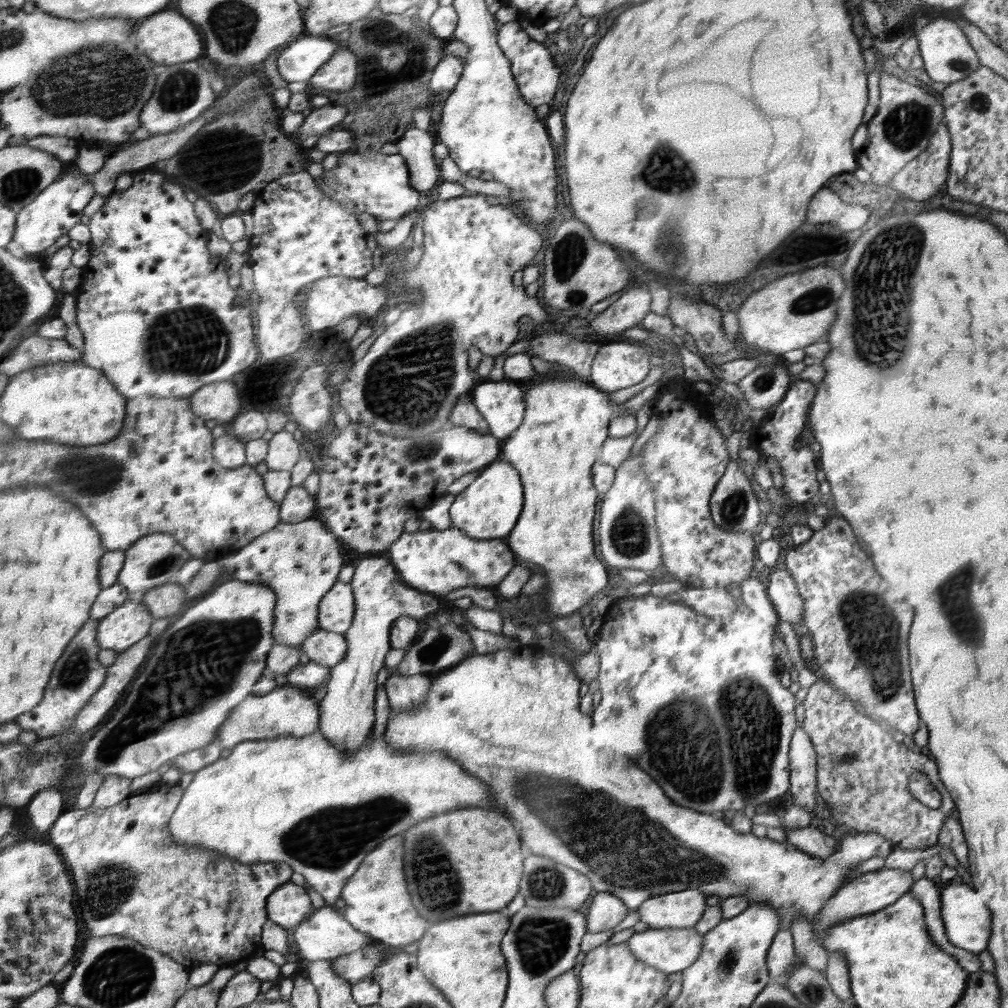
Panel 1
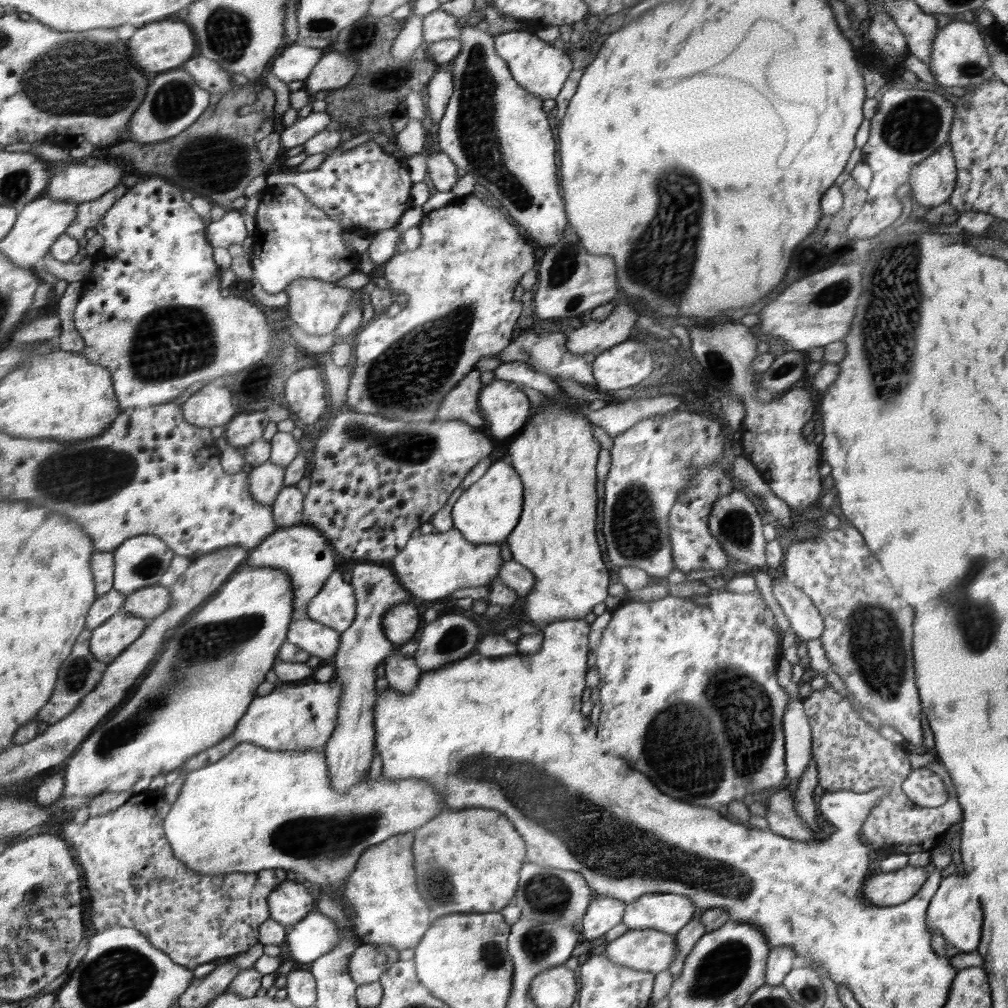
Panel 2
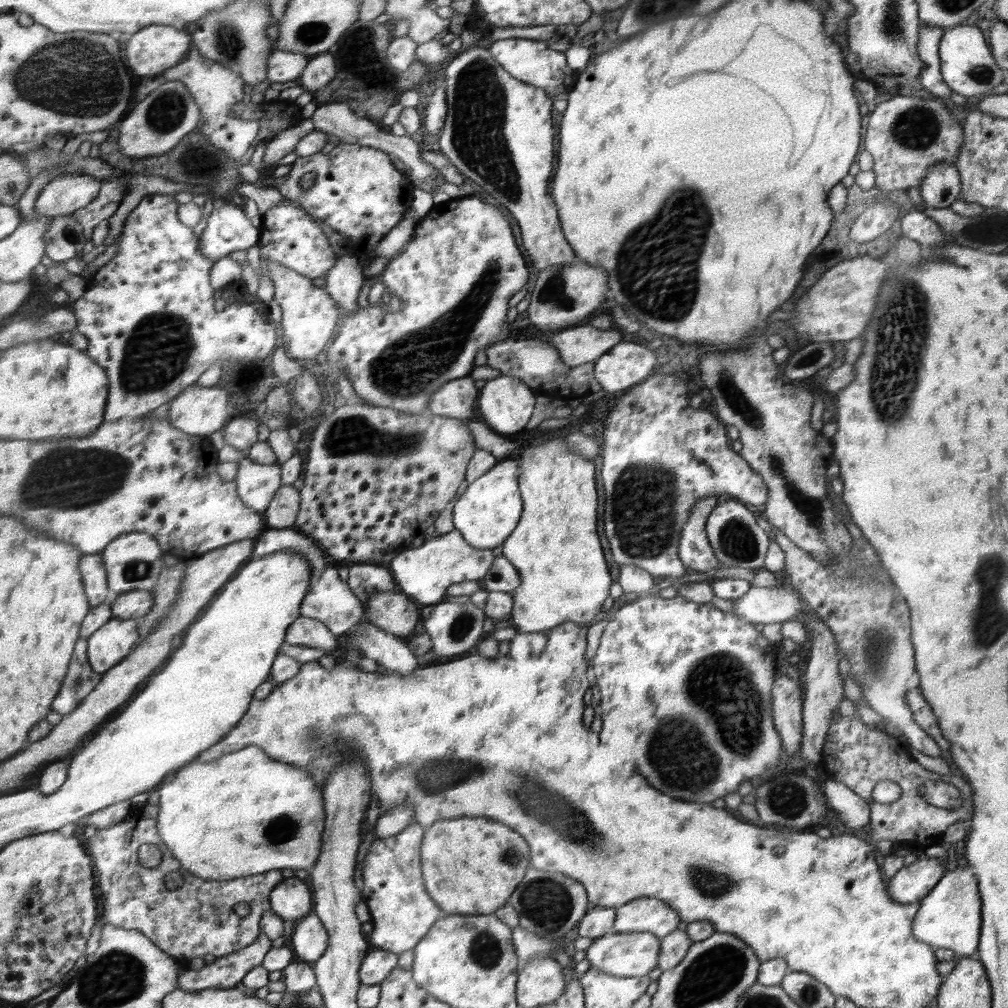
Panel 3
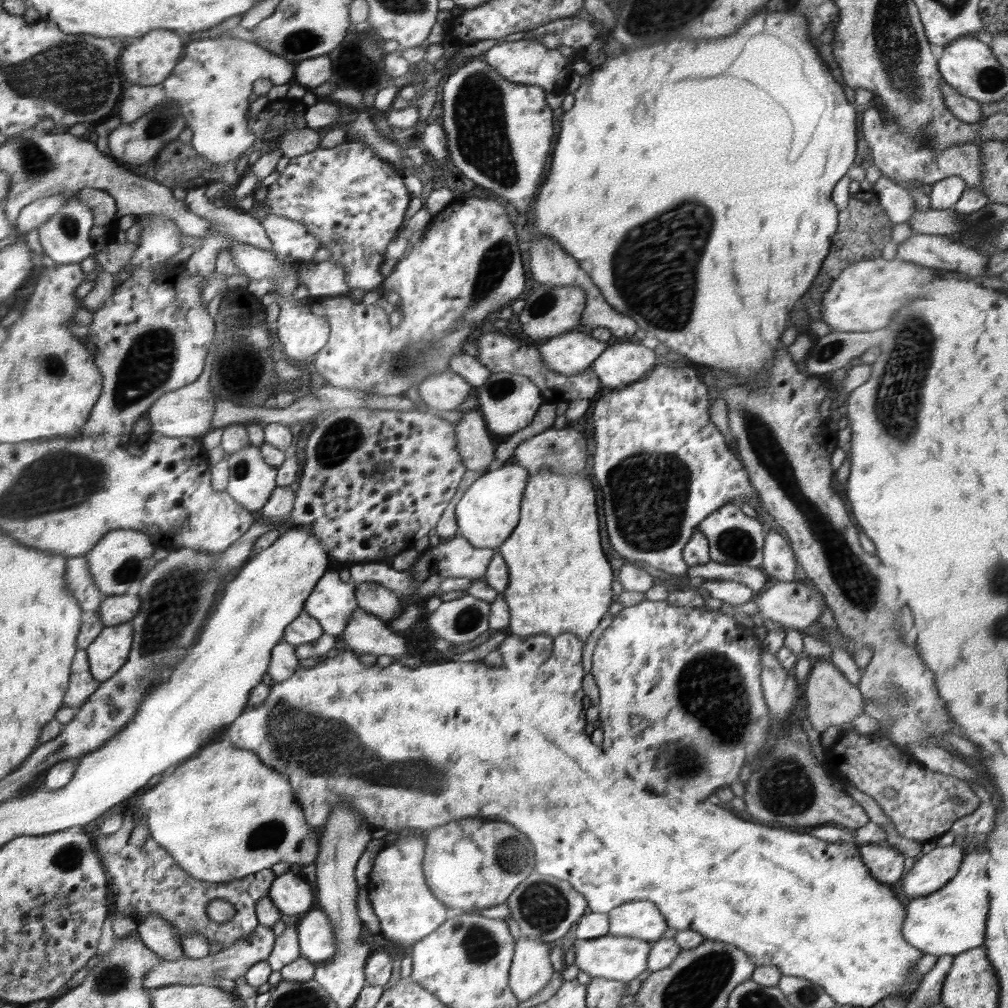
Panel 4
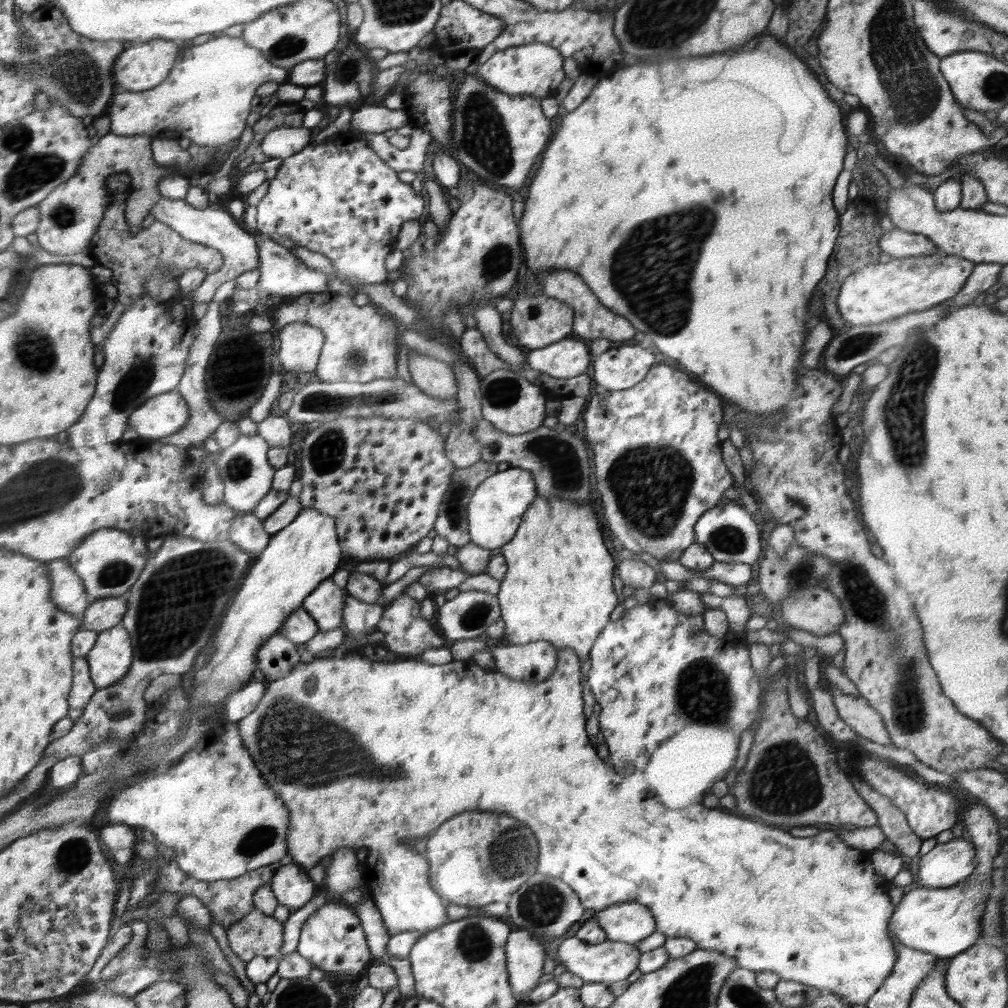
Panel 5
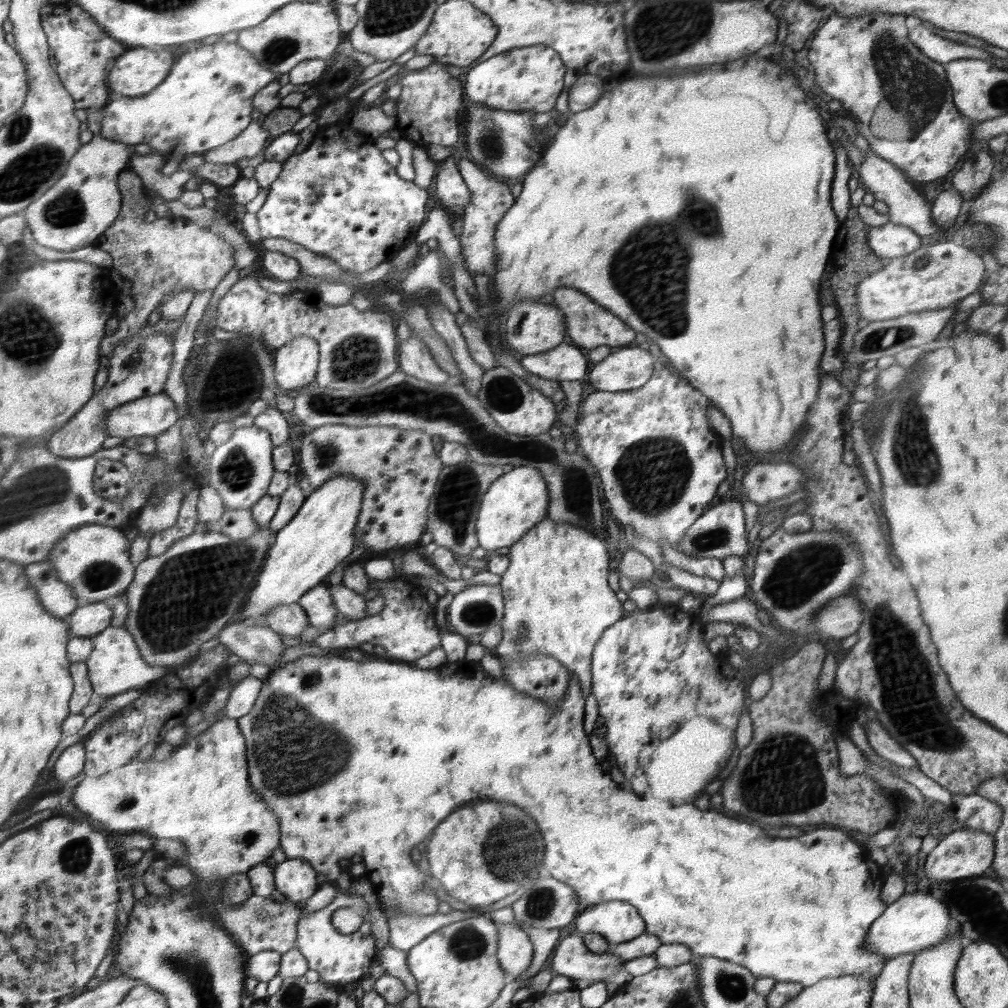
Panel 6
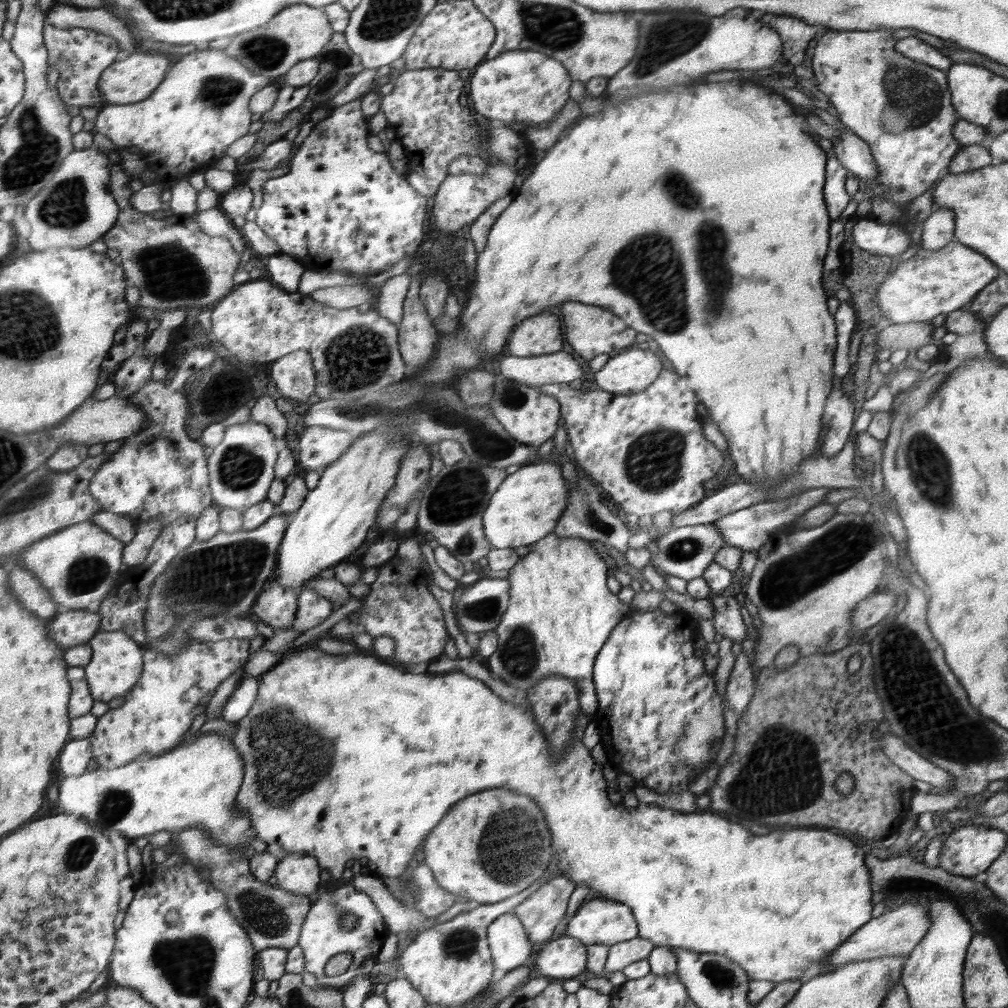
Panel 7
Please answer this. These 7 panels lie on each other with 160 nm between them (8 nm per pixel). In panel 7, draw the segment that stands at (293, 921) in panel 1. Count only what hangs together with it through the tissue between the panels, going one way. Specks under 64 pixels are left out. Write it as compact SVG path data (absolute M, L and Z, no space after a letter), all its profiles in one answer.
M303 852L287 853L276 865L274 876L277 878L276 886L287 891L301 894L312 894L318 888L320 882L320 868L318 868L317 857Z

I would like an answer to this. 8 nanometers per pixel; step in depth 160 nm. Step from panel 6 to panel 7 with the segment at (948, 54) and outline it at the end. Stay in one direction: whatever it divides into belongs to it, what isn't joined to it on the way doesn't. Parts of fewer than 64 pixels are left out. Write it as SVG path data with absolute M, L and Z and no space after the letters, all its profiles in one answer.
M906 37L898 40L898 44L895 44L895 51L906 58L917 60L945 72L952 66L952 60L948 56L944 56L942 52L938 52L936 48L924 42L918 42L916 38Z

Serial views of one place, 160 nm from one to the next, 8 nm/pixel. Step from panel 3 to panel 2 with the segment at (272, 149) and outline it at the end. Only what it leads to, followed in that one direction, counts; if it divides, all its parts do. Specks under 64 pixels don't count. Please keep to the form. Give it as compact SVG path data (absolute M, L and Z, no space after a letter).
M314 112L306 118L299 118L288 128L283 128L280 137L280 146L282 150L292 149L295 146L304 144L312 136L318 134L330 124L330 116L325 112Z

